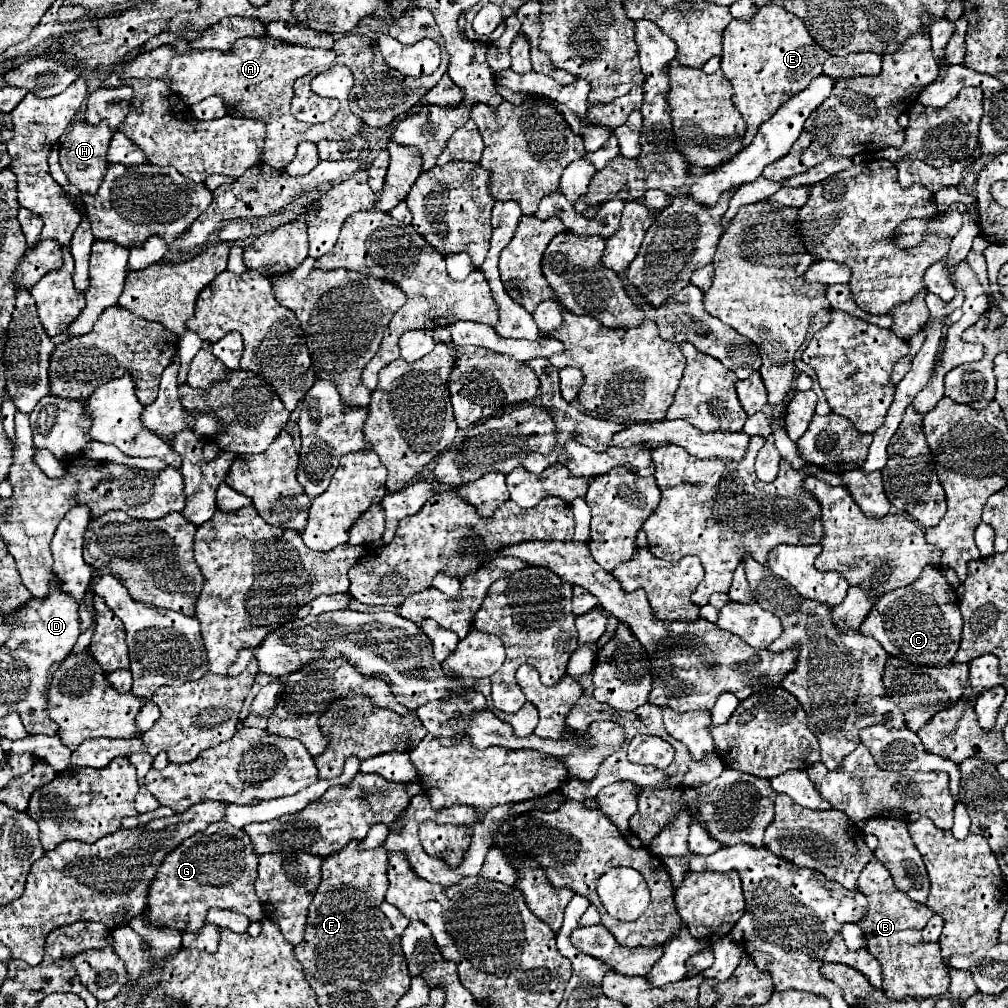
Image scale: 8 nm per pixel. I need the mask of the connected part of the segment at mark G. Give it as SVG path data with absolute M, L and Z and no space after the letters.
M226 821L212 823L206 831L194 833L182 845L178 845L158 867L156 879L152 881L152 887L148 889L148 907L142 915L142 919L150 921L152 925L168 925L176 927L180 931L198 931L204 921L210 907L222 907L232 909L238 913L244 913L250 921L262 921L262 907L254 893L254 881L256 881L256 867L258 867L258 855L254 851L252 841L248 839L248 833L244 829L236 829Z

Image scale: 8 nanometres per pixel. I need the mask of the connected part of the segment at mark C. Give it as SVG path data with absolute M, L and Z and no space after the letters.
M926 565L922 575L912 585L878 597L876 605L862 621L860 631L880 641L888 655L904 657L914 665L944 667L954 659L960 647L962 615L958 611L956 591L944 579L940 567Z

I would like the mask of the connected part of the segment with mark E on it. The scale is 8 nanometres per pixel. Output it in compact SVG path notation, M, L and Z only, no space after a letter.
M764 5L750 21L732 19L722 35L722 71L734 87L734 107L742 113L748 129L744 145L752 143L758 127L768 121L780 105L792 95L808 87L822 73L824 61L830 57L808 35L804 23L778 5Z

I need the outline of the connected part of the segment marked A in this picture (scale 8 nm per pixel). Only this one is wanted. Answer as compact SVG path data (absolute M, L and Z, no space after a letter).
M238 39L236 47L232 47L232 55L224 55L222 51L188 51L186 55L174 53L170 47L158 47L154 51L142 53L132 59L132 63L118 65L104 81L108 87L122 85L122 75L132 77L162 77L168 75L172 81L172 89L184 99L184 103L194 105L210 97L220 95L228 115L234 117L254 117L266 121L266 145L262 163L284 169L296 155L296 145L300 141L322 141L322 139L352 139L362 133L364 123L348 109L340 107L340 111L326 123L310 125L298 121L290 115L290 99L292 85L298 75L306 75L318 67L330 67L334 61L334 51L328 49L306 49L306 47L284 47L284 43L276 43L274 39Z

